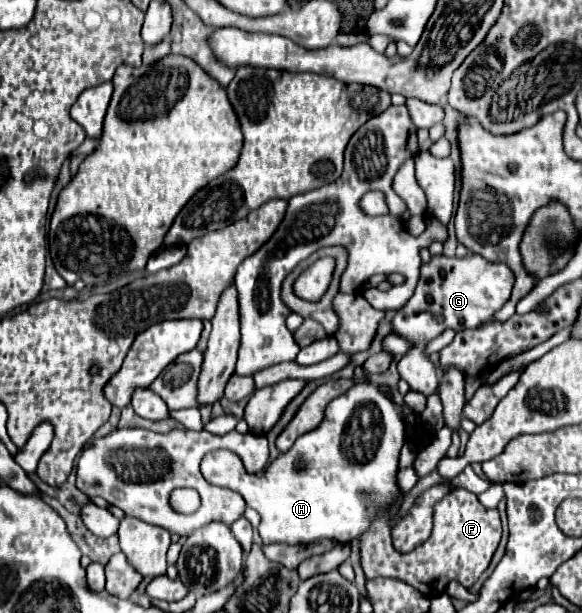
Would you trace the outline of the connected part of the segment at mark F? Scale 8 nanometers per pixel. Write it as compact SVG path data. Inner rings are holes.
M452 489L446 497L442 497L434 505L434 529L426 543L416 547L410 553L400 553L392 545L390 535L390 519L398 515L402 505L402 499L394 501L384 511L378 511L374 515L374 521L362 537L358 537L360 545L360 563L366 577L380 577L388 575L394 579L400 579L414 589L418 589L426 597L436 597L438 593L446 591L446 585L450 581L458 581L466 589L470 589L478 577L488 569L492 555L500 543L502 537L502 525L500 515L496 509L486 509L474 493L466 489Z

